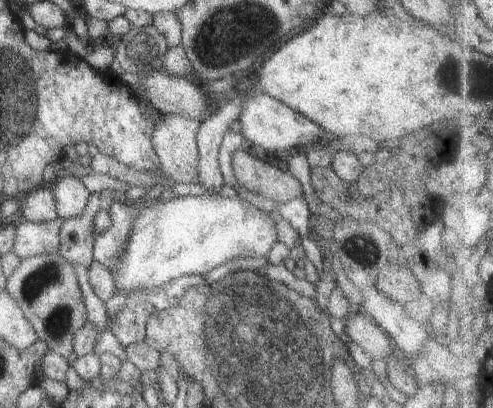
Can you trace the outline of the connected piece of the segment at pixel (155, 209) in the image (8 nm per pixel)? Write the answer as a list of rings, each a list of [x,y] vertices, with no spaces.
[[[228,192],[219,195],[204,193],[201,196],[174,197],[167,202],[157,201],[140,206],[138,214],[131,222],[131,230],[121,256],[113,258],[113,266],[109,266],[114,290],[125,294],[151,292],[157,290],[157,286],[182,275],[205,275],[219,264],[233,258],[265,257],[273,242],[276,242],[274,224],[275,221],[269,213],[258,210],[251,202],[229,195]]]

